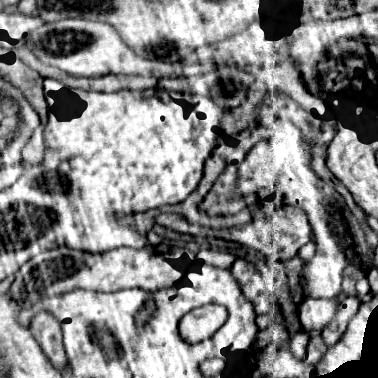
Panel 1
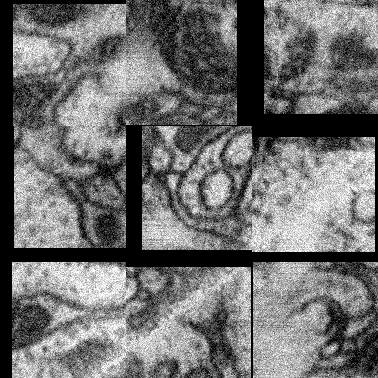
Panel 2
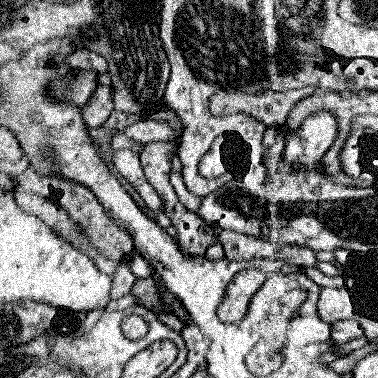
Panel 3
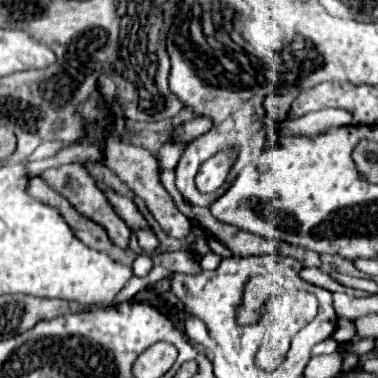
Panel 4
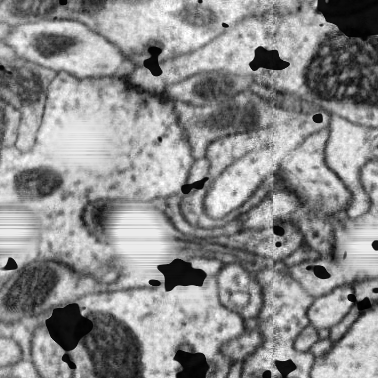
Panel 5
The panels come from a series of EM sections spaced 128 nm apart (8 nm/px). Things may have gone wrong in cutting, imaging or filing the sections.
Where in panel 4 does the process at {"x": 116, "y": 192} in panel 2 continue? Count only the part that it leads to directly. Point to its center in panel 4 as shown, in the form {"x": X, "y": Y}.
{"x": 73, "y": 181}

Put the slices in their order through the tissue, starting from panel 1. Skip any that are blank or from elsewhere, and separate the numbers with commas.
1, 5, 2, 4, 3

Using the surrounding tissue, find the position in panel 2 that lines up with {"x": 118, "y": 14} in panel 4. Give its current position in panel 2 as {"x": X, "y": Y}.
{"x": 124, "y": 21}

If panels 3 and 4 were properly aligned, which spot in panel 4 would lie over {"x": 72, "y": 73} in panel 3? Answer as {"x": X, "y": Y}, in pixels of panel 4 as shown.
{"x": 72, "y": 73}

